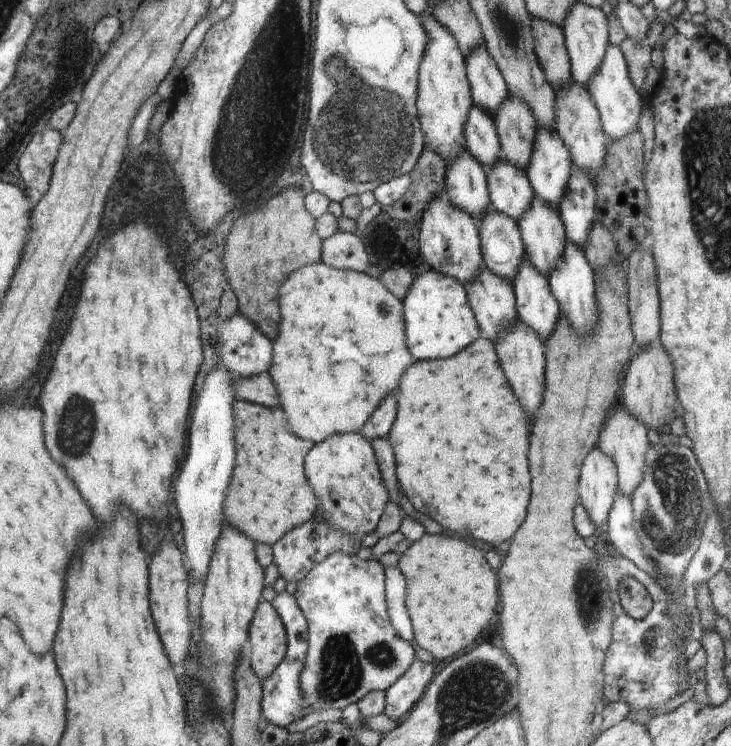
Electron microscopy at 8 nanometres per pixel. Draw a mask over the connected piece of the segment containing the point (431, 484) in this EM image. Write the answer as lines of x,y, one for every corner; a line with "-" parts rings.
480,338
452,358
415,361
408,368
408,372
403,375
402,380
404,380
404,384
398,386
397,415
387,437
392,443
395,454
397,484
399,484
406,498
418,512
433,517
443,529
450,530
454,534
472,536
476,540
490,544
502,544
504,540
512,538
516,534
516,530
520,528
522,520
527,518
526,508
530,506
531,500
530,486
534,486
534,484
530,484
531,472
528,472
530,458
528,436
530,436
531,422
516,392
512,390
507,380
495,345
486,338

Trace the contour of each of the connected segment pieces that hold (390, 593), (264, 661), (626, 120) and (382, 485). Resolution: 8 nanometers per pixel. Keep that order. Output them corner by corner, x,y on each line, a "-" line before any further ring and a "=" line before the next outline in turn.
388,567
387,570
387,608
389,616
399,635
411,644
415,638
406,605
407,584
401,570
=
262,600
252,619
247,656
260,680
268,678
287,651
287,632
276,609
=
613,44
607,46
598,70
587,82
587,89
599,109
603,131
610,140
618,140
628,135
630,131
636,130
638,117
644,108
644,96
632,84
627,59
620,47
=
334,433
327,436
322,443
315,443
312,447
312,456
308,456
308,480
312,480
311,487
320,497
324,506
324,517
337,530
345,535
361,538
374,531
378,521
388,504
388,489
380,464
375,456
374,446
371,441
358,433

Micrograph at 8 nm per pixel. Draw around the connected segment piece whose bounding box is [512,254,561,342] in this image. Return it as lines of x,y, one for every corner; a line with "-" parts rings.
526,254
513,276
512,284
519,307
520,321
543,336
547,342
550,334
559,323
561,308
556,296
553,295
550,278
537,269

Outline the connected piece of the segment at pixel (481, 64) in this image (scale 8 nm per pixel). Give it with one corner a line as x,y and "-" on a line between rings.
485,42
469,52
466,63
474,106
482,107
494,115
502,101
508,97
508,89
503,74
488,52

